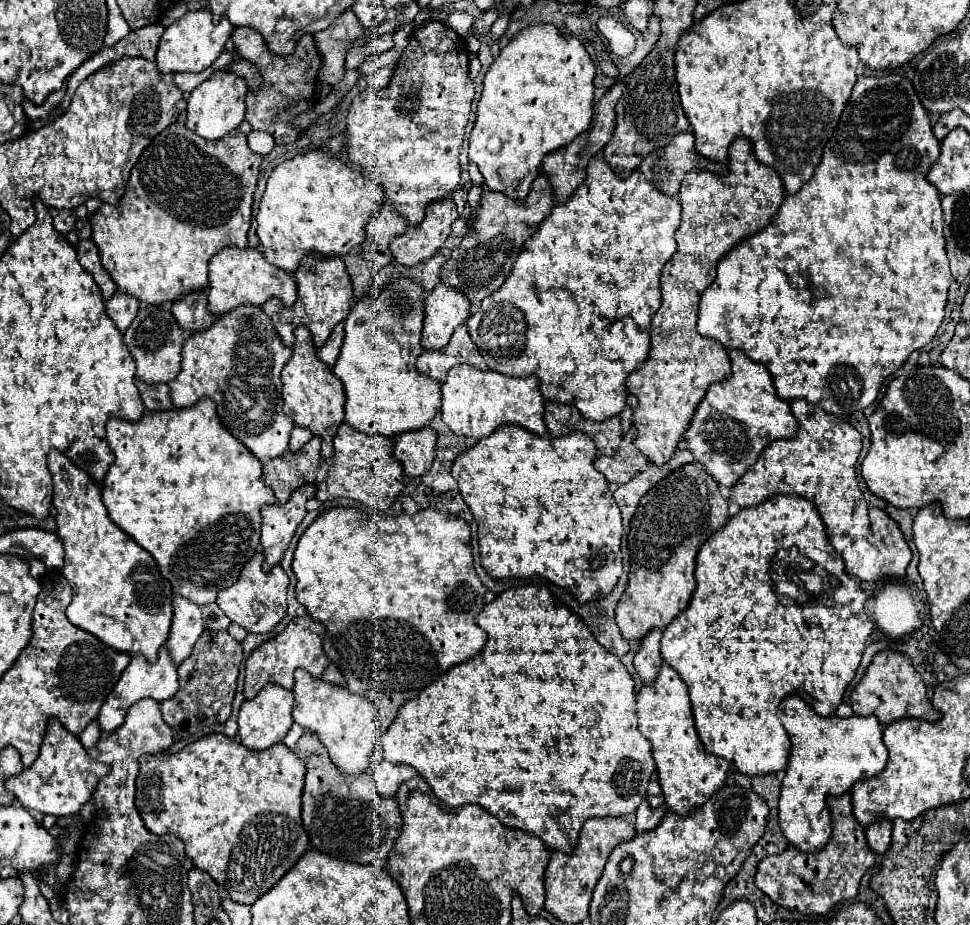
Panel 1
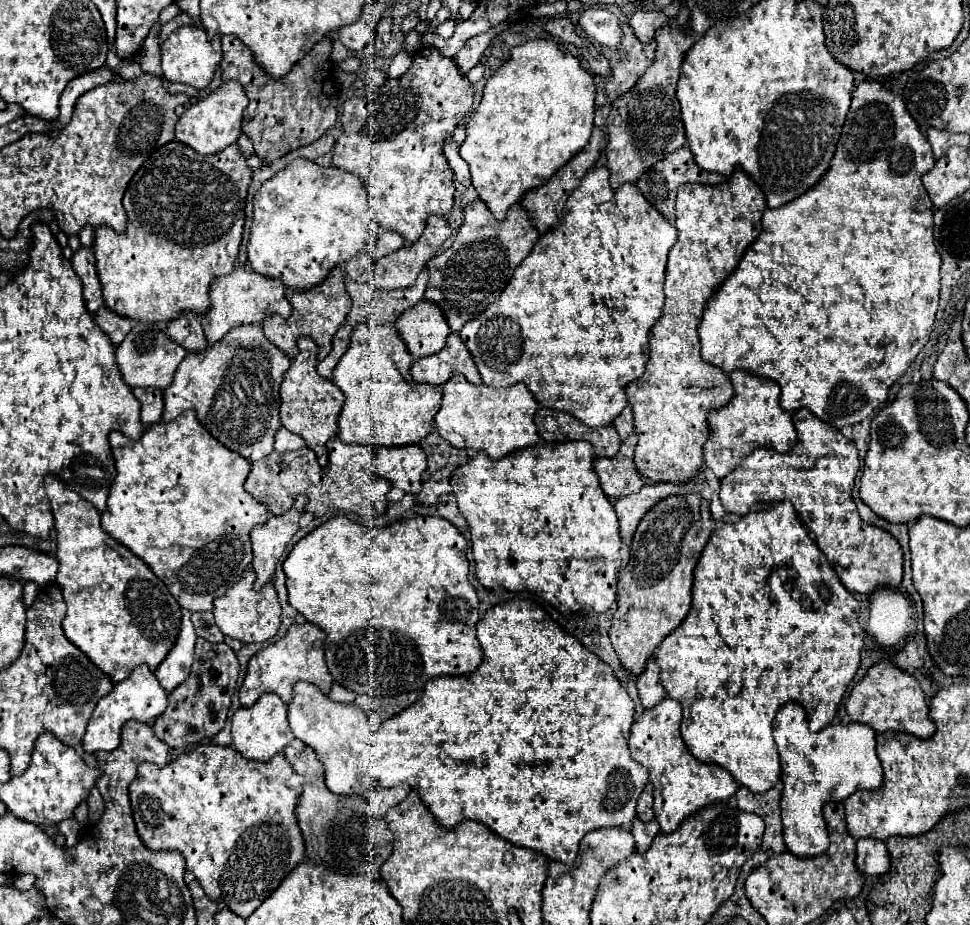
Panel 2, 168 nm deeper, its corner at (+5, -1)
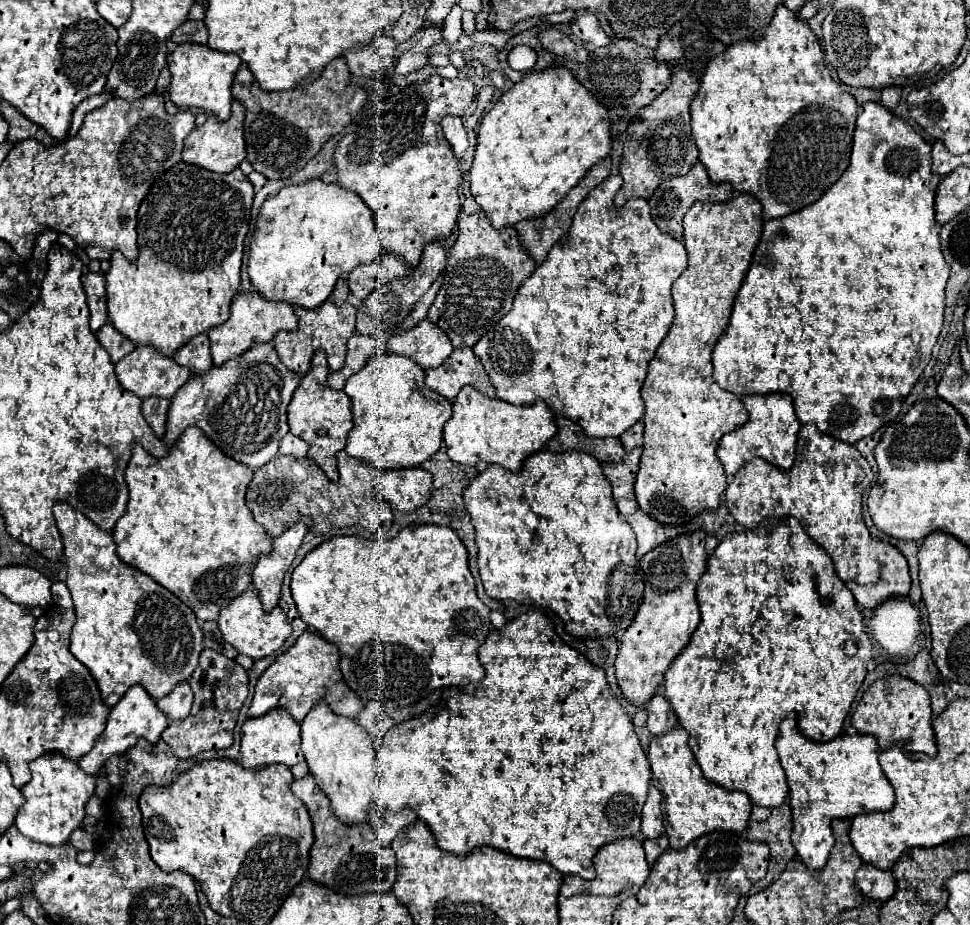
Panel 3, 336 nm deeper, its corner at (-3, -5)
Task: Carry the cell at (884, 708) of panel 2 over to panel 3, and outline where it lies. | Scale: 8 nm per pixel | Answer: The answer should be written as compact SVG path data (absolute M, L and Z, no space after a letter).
M892 674L876 680L862 696L852 714L852 726L860 730L860 734L872 734L878 740L878 746L902 746L908 752L924 752L934 756L938 752L936 736L932 730L932 706L930 694L918 682Z

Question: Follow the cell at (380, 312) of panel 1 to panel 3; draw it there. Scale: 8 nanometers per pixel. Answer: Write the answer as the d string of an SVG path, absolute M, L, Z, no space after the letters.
M390 352L374 354L368 358L368 362L358 370L354 376L346 380L344 392L352 398L352 414L354 414L354 426L346 440L346 454L368 460L380 470L390 468L408 468L408 466L420 466L426 462L432 454L438 452L442 444L442 428L446 420L452 416L452 402L440 394L434 394L434 390L428 390L424 384L424 370L416 362L408 360L406 356L396 356Z

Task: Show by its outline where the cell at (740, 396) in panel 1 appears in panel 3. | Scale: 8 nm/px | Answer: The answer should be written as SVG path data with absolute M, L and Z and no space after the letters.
M744 394L742 402L750 414L748 422L736 428L734 432L724 434L716 450L716 456L722 462L728 480L732 480L738 468L750 462L752 458L764 458L770 464L788 470L796 458L796 440L800 430L792 398L788 398L788 394Z

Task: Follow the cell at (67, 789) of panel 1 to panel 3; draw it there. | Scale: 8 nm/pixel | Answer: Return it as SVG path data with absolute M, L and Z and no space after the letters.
M46 752L30 764L32 780L20 788L24 804L16 814L14 826L30 840L60 846L66 844L70 834L80 828L86 812L84 804L90 800L96 788L96 776L84 774L76 762L64 758L58 752Z

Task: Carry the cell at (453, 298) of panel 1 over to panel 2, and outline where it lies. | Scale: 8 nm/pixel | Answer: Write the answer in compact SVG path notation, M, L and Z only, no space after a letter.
M426 300L408 308L394 322L394 328L404 340L414 360L436 354L440 348L444 348L446 338L450 334L444 316L436 310L436 306Z

